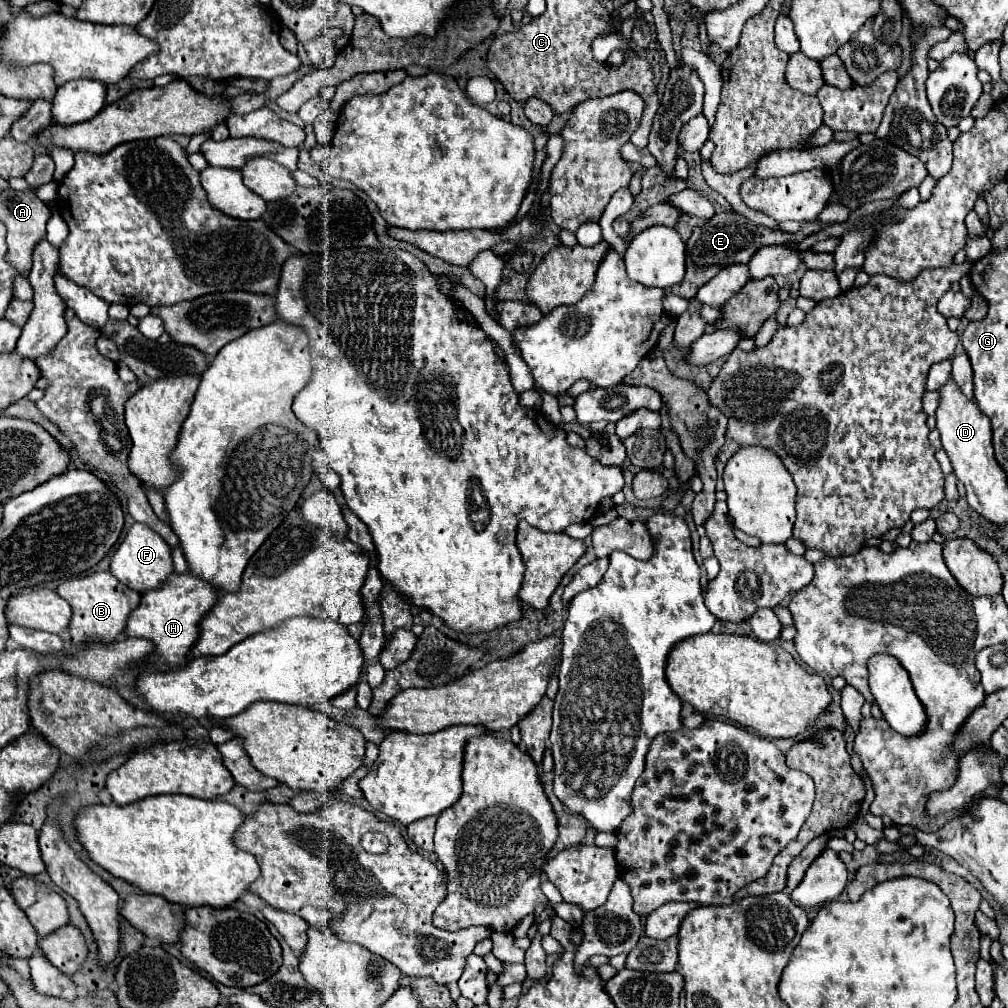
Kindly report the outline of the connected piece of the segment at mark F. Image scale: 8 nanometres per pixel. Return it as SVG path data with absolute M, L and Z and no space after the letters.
M133 523L131 529L127 531L125 539L121 541L119 549L111 557L111 573L127 587L145 593L149 589L159 587L167 575L173 571L173 559L171 559L171 547L151 531L151 527L145 527L143 523Z

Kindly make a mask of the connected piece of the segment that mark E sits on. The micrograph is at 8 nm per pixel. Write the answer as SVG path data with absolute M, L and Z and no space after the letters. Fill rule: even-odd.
M735 211L717 213L709 221L705 221L701 227L693 229L691 239L687 241L687 273L685 273L681 283L671 287L671 293L679 295L679 297L685 297L685 299L693 299L695 293L699 291L699 287L703 287L709 279L713 279L723 267L733 265L733 263L747 263L747 259L751 259L751 255L759 247L769 245L769 243L771 245L783 245L789 239L803 241L807 235L817 233L821 229L825 229L825 227L819 225L817 221L811 221L811 223L803 223L801 231L797 235L793 235L793 233L783 233L783 231L773 231L773 229L767 229L767 227L759 227L759 225L751 223L749 219L737 215Z

